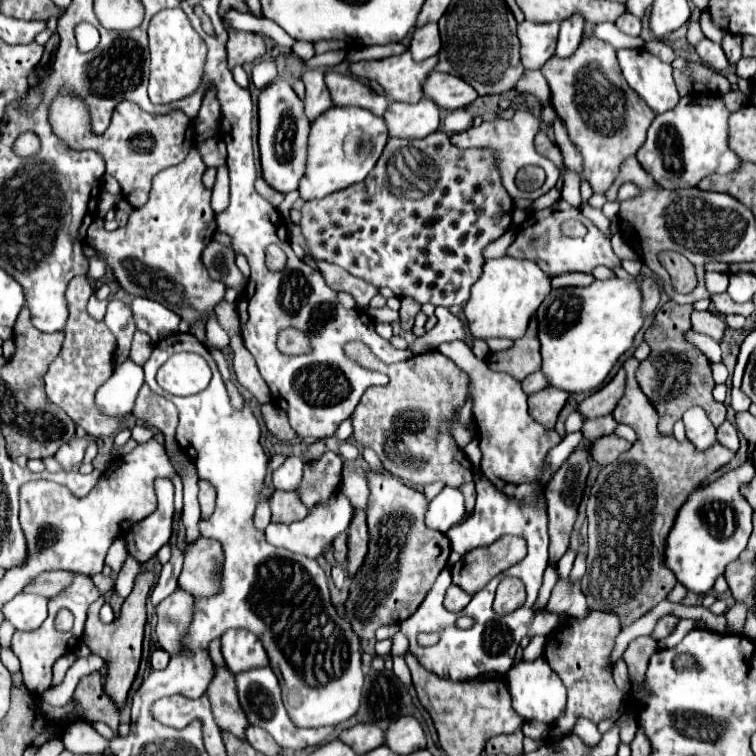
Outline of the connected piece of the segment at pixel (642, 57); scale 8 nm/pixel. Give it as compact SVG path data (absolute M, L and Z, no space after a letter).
M644 48L618 50L618 62L630 88L656 112L668 112L678 104L678 92L672 80L672 66L648 54Z

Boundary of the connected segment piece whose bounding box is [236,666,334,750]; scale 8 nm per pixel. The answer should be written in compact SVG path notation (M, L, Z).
M270 666L264 668L256 668L256 670L246 670L236 674L236 688L238 688L238 698L240 698L240 706L248 718L248 722L252 726L260 726L264 728L284 750L302 750L308 746L320 746L330 734L332 734L332 726L330 728L298 728L286 714L282 700L280 700L280 684L276 674L272 672Z

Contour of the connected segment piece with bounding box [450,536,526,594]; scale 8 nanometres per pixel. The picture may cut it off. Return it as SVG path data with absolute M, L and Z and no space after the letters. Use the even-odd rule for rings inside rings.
M502 536L490 546L480 546L462 556L458 568L450 568L452 582L474 594L484 584L504 572L508 566L520 562L526 556L526 540L522 536Z

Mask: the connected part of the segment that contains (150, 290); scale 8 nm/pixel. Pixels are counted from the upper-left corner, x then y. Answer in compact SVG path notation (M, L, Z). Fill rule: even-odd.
M192 146L184 162L154 176L150 200L130 214L124 228L108 232L98 218L90 224L86 238L92 248L106 252L106 262L126 292L152 298L170 310L176 310L188 324L194 324L200 316L206 320L216 302L224 298L224 284L212 280L200 260L202 250L216 232L216 214L210 208L212 192L202 184L204 170L206 164L200 150L198 146Z

